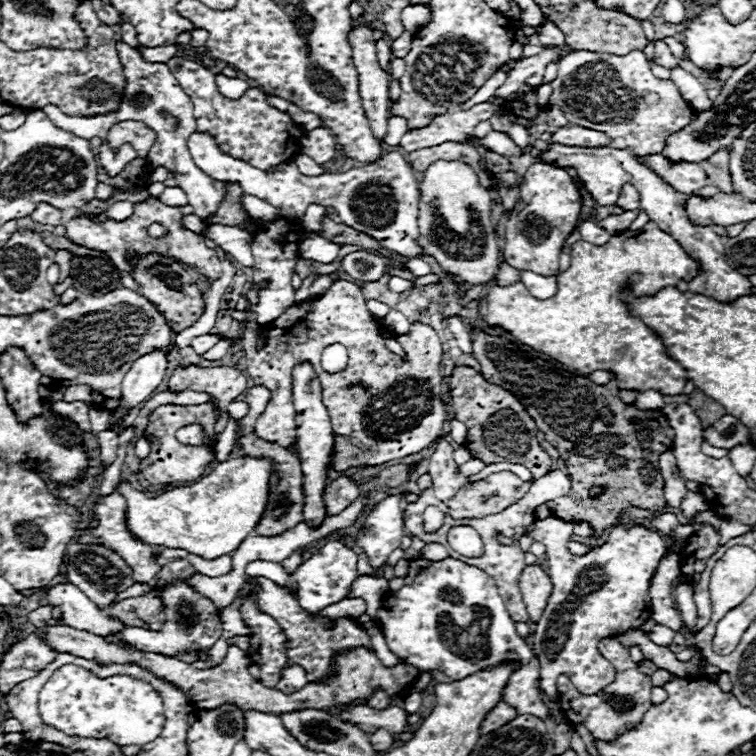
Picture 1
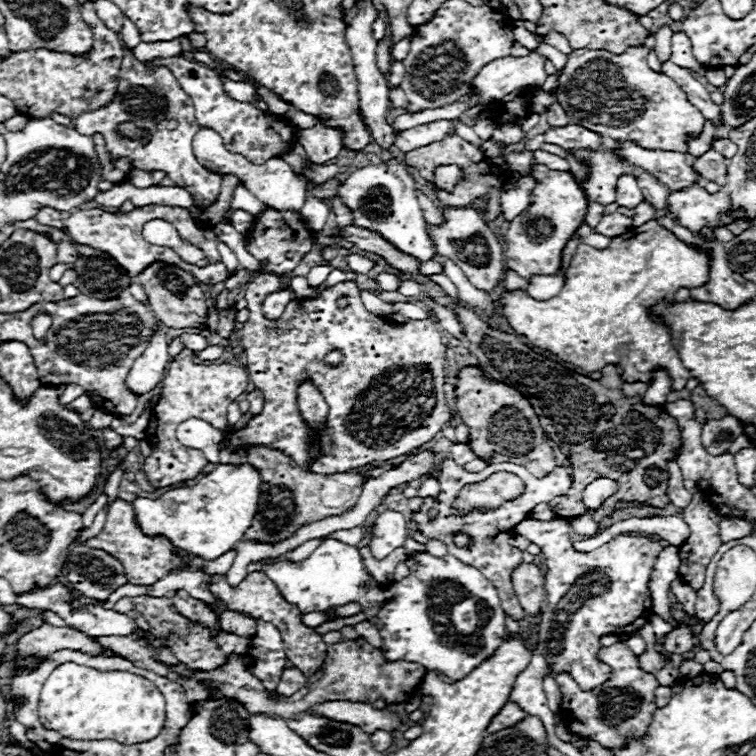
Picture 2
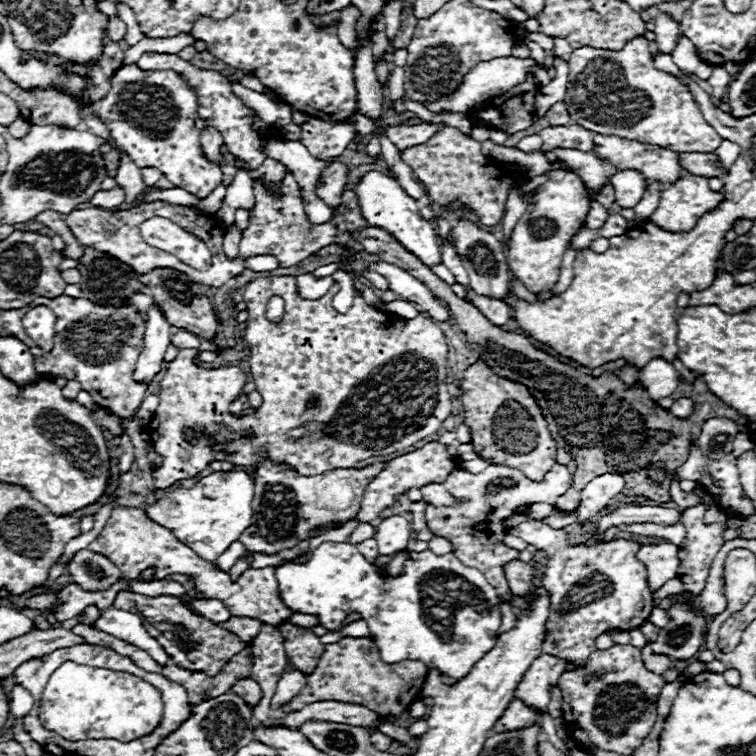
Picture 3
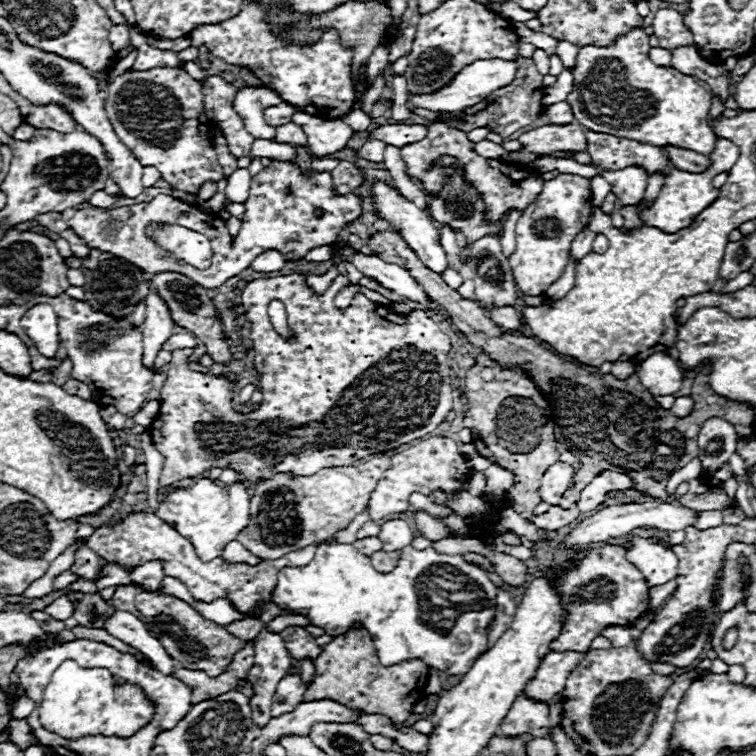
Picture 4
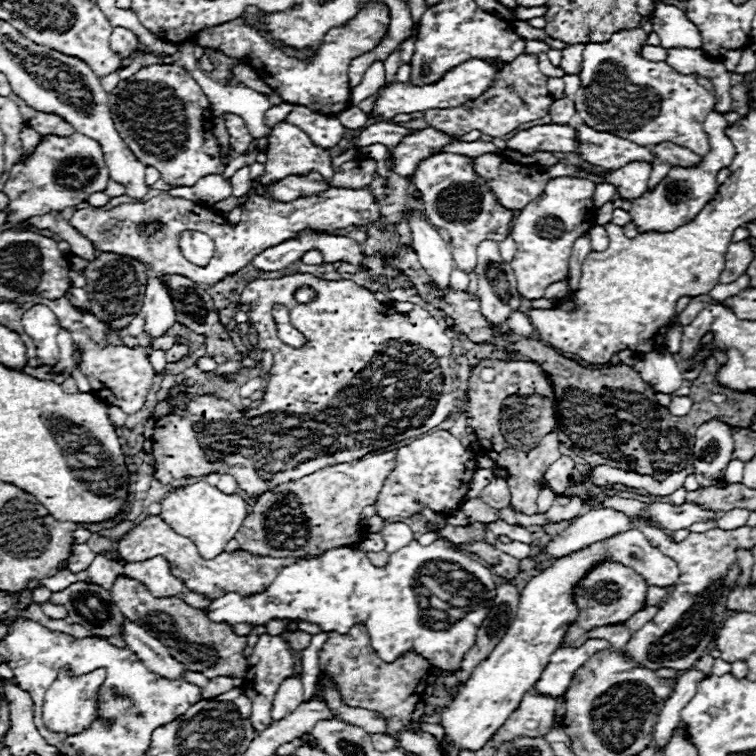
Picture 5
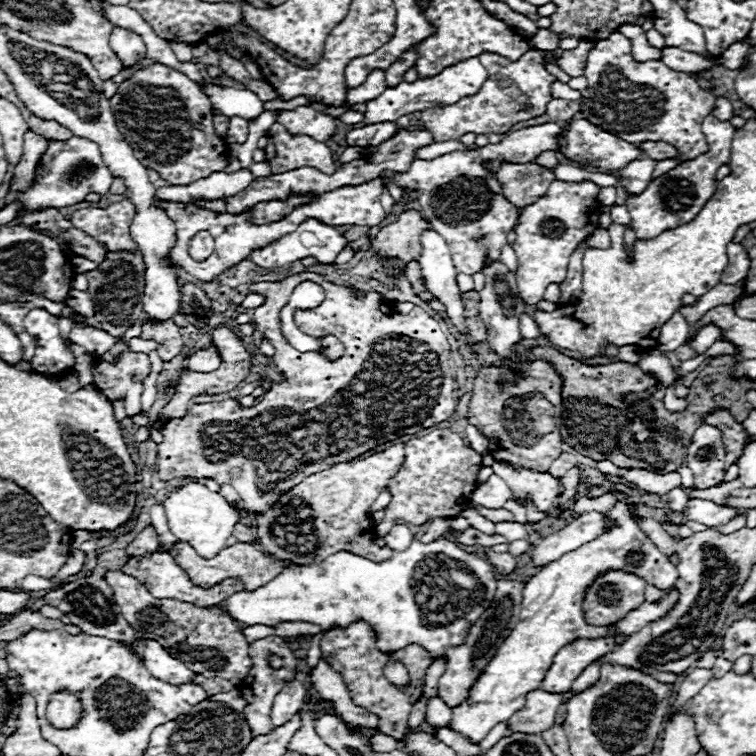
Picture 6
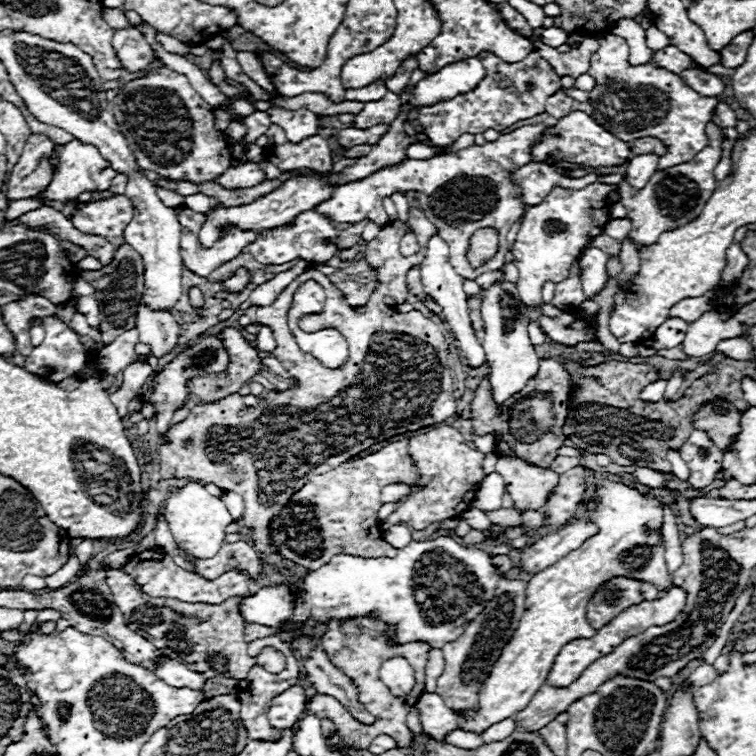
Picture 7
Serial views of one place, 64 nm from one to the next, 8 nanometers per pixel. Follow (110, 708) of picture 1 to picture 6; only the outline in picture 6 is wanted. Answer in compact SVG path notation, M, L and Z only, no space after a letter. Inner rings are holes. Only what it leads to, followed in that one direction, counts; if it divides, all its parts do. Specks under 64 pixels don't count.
M62 690L62 692L54 692L50 696L50 702L48 702L48 708L46 708L46 714L48 714L48 720L52 726L56 728L72 728L80 722L82 718L82 704L80 704L80 698L68 690Z

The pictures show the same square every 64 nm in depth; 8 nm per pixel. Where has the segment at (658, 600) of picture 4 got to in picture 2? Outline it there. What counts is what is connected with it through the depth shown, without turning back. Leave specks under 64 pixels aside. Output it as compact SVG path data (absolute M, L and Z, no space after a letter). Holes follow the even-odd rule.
M674 580L672 586L670 586L670 590L672 590L672 594L680 600L680 604L682 604L682 608L684 608L686 617L688 619L694 618L694 614L696 614L696 590L690 588L690 586L688 586L686 582L682 582L682 580Z

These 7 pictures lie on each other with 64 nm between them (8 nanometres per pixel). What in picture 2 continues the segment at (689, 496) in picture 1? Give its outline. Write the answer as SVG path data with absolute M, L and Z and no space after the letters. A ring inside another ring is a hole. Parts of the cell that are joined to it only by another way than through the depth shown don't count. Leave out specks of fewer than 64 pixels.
M694 494L684 508L684 522L690 526L690 536L680 546L680 578L696 590L702 588L704 570L720 548L720 528L708 518L710 510L712 506L706 504L702 494Z

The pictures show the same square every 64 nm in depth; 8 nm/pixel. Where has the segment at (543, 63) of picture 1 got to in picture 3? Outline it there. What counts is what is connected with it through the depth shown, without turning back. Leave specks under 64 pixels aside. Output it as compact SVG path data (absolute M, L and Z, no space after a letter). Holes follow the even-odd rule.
M508 56L508 58L498 58L498 60L488 60L488 62L482 62L478 66L474 66L468 74L466 74L466 80L462 82L462 86L458 88L458 92L454 92L454 96L450 98L440 98L438 102L434 104L424 104L428 110L432 112L440 112L440 110L452 110L452 112L470 112L474 110L478 104L494 98L494 96L502 96L502 92L508 92L510 88L526 82L526 74L532 72L534 74L534 80L541 84L541 86L547 85L551 78L548 72L544 68L538 66L538 62L528 56L528 58L514 58L514 56Z

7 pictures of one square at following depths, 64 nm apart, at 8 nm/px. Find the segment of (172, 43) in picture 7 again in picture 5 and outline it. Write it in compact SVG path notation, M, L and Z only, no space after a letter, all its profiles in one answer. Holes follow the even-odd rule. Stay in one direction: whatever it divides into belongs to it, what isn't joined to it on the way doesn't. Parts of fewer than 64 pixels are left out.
M188 42L188 44L182 46L182 48L178 48L180 58L178 58L176 64L180 64L182 68L186 68L186 70L190 72L190 76L194 76L194 80L198 80L198 84L202 86L202 90L208 94L208 98L210 98L210 102L212 102L214 116L224 114L224 112L238 114L238 116L242 116L242 120L246 120L248 132L250 132L256 140L260 140L260 138L268 138L270 132L272 132L272 128L268 128L268 126L264 124L264 112L266 112L268 108L280 104L282 98L280 98L276 92L272 92L270 96L266 96L266 94L260 94L260 92L256 92L256 90L252 90L252 88L248 88L248 86L232 86L232 88L230 88L230 86L222 86L222 84L210 80L210 78L204 74L204 70L198 68L198 60L192 56L192 50L194 50L194 44L192 44L192 42Z

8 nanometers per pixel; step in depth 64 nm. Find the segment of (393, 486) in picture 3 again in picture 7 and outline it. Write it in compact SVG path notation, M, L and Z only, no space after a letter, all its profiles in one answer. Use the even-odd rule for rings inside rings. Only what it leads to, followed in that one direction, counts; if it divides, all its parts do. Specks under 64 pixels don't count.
M430 426L430 432L410 438L408 452L420 470L420 482L416 484L416 490L412 494L402 496L396 502L396 510L380 524L382 532L398 522L406 522L408 526L422 530L434 522L458 516L460 512L470 508L470 504L474 502L474 494L484 480L482 452L470 448L464 436L452 426Z

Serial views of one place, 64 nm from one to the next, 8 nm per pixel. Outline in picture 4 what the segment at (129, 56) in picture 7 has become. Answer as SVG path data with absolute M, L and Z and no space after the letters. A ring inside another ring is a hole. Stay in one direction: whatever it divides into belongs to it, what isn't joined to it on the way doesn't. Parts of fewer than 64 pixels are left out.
M114 24L110 28L110 44L112 44L112 48L114 50L122 50L122 48L128 46L128 42L130 42L128 26L126 24Z

